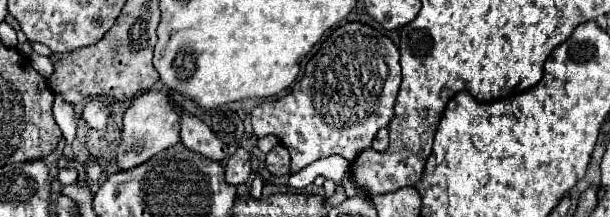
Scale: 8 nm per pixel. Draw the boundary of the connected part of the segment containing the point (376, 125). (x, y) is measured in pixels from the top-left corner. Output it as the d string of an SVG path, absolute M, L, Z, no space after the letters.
M349 22L331 32L331 36L319 46L317 54L307 62L303 78L291 92L277 100L261 102L251 112L251 124L255 136L275 134L291 154L291 172L299 172L319 158L339 154L351 162L363 148L369 148L377 130L387 126L393 118L393 104L401 84L401 66L397 46L379 30Z

